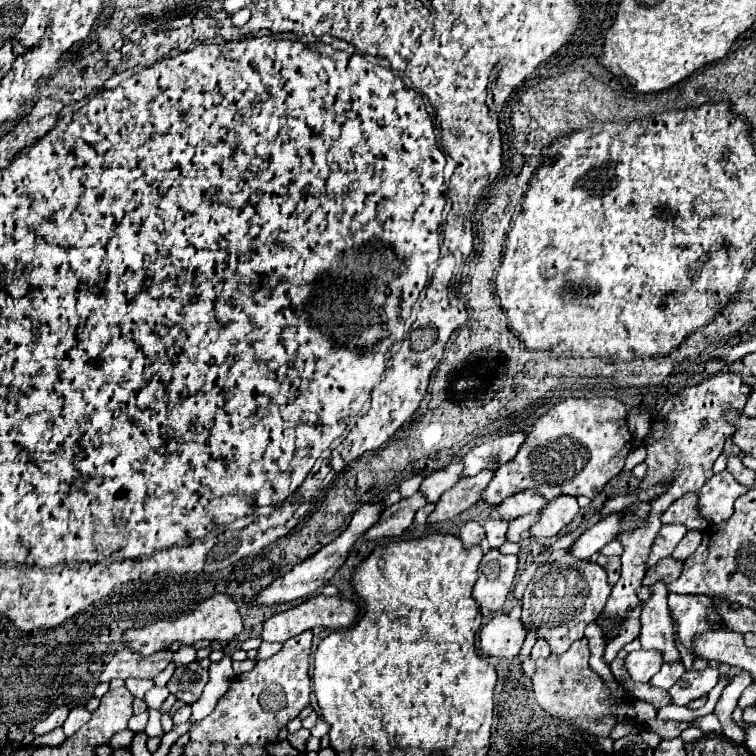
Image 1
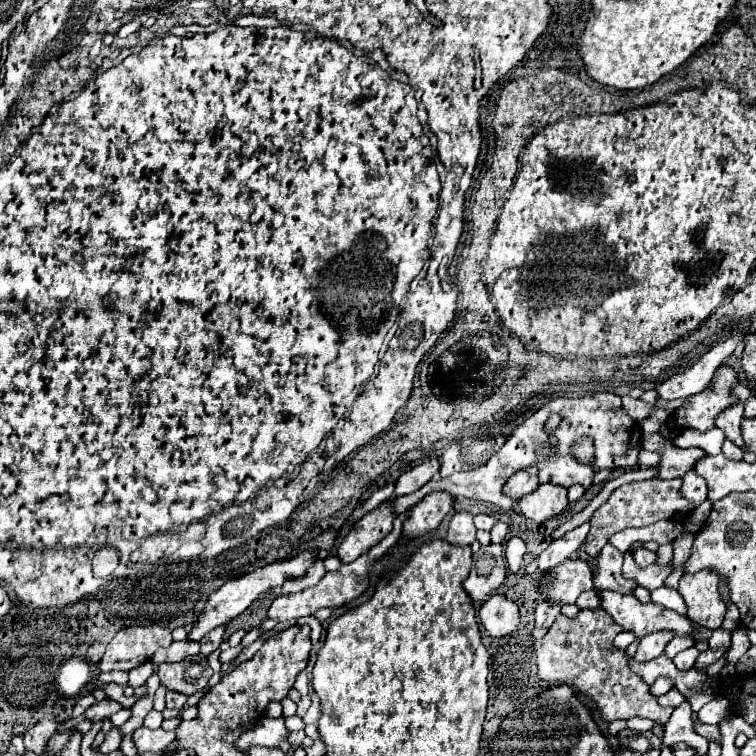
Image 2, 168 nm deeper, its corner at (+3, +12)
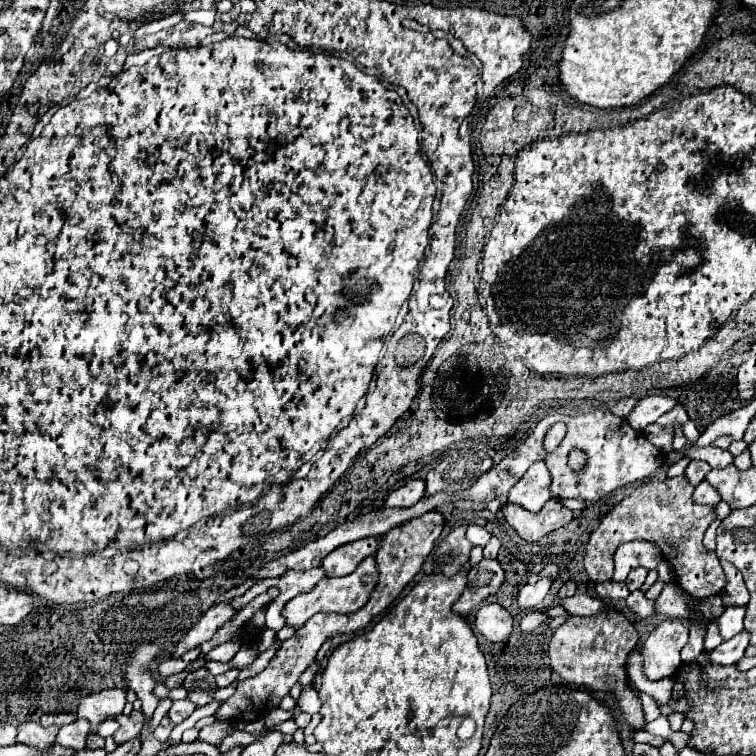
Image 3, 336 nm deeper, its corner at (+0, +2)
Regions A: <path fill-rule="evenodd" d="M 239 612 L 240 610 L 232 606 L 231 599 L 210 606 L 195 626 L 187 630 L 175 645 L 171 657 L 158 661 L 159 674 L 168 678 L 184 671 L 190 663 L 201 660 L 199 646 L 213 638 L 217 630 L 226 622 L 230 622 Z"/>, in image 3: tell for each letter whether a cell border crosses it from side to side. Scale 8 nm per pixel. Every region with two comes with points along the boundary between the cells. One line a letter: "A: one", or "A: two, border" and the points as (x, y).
A: two, border (198, 648), (194, 647), (177, 657), (171, 657)

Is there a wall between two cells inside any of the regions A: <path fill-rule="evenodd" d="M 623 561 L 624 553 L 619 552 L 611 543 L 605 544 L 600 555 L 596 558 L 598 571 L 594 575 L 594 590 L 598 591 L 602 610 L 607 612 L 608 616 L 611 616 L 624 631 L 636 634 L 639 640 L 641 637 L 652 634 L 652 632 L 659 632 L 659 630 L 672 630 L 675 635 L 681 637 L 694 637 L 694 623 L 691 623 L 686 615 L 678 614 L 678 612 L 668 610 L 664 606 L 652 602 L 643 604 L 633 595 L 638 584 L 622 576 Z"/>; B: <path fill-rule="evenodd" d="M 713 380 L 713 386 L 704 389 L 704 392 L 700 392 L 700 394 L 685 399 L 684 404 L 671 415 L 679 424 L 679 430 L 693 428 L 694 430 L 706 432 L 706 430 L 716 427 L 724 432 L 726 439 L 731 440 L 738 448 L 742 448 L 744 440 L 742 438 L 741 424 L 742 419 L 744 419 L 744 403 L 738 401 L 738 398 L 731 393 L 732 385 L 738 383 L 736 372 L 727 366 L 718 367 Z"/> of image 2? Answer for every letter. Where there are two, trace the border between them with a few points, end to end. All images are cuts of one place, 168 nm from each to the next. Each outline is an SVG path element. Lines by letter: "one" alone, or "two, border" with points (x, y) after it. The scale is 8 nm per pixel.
A: two, border (598, 591), (600, 589), (612, 589), (622, 594), (632, 595)
B: two, border (737, 401), (725, 407), (713, 419), (714, 426)

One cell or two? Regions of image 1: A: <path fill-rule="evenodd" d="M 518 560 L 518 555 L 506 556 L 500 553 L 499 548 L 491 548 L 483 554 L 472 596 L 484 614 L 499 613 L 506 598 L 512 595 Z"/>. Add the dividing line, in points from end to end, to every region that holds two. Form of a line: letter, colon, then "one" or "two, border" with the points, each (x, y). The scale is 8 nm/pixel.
A: one

